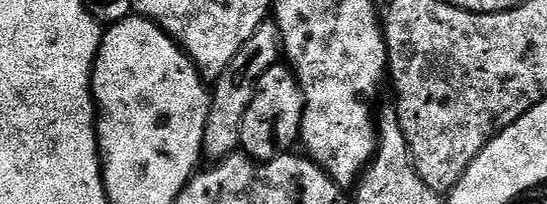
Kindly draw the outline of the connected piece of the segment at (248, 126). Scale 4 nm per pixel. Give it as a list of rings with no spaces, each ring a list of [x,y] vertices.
[[[286,63],[274,64],[269,70],[265,70],[265,75],[257,86],[257,94],[253,94],[249,110],[245,110],[245,118],[241,122],[239,147],[253,160],[275,160],[278,156],[288,155],[294,149],[291,147],[300,143],[302,130],[303,91],[299,79]]]

